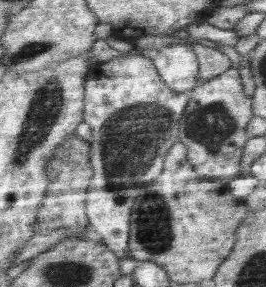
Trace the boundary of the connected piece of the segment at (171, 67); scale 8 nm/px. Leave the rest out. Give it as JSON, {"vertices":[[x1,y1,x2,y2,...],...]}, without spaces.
{"vertices":[[191,43,167,45,162,49,139,49,138,55,150,58,164,83,173,90,190,91,197,83,199,63]]}

